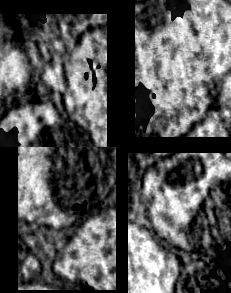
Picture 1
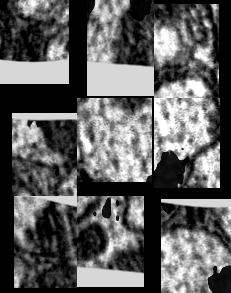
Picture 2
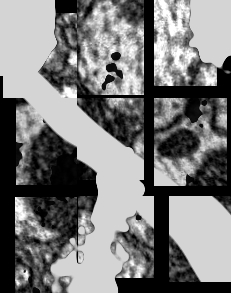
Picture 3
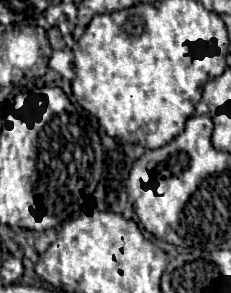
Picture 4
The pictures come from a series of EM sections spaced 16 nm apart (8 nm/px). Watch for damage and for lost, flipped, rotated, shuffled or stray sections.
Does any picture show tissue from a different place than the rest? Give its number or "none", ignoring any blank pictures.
none

